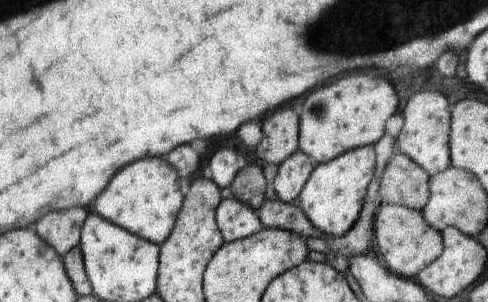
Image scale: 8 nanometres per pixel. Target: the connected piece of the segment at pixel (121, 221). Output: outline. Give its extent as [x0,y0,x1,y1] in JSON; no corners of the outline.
[92,158,184,246]

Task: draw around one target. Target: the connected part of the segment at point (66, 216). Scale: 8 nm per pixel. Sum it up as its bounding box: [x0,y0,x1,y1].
[34,208,86,258]

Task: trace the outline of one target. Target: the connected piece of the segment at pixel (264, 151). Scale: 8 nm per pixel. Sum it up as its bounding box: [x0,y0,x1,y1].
[256,108,299,165]

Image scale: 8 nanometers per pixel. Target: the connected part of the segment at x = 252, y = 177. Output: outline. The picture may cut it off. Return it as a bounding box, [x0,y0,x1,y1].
[229,163,266,210]

